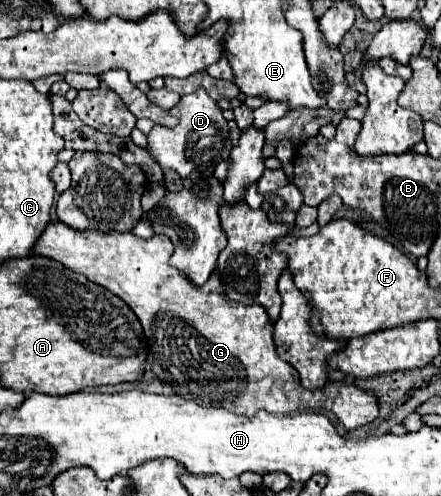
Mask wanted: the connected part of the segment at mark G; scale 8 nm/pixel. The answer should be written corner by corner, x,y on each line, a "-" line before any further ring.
50,222
46,230
40,234
40,238
36,240
32,250
38,256
46,256
56,262
62,262
68,270
84,274
88,280
120,296
134,310
140,324
144,326
146,338
150,340
152,350
148,356
148,368
162,382
170,384
178,396
184,396
186,400
192,400
200,406
226,408
242,416
254,416
260,408
270,414
292,414
316,406
326,410
334,410
338,406
338,418
348,430
370,424
378,416
376,394
366,392
354,384
332,382
326,384
324,388
306,390
300,384
298,372
290,364
278,358
272,340
272,322
266,310
258,304
246,306
230,300
216,272
210,276
210,280
204,286
194,286
184,272
178,272
168,264
170,256
174,254
174,246
164,234
154,234
152,238
144,240
134,236
132,232
124,232
124,234
122,232
104,234
98,230
78,232
62,222

